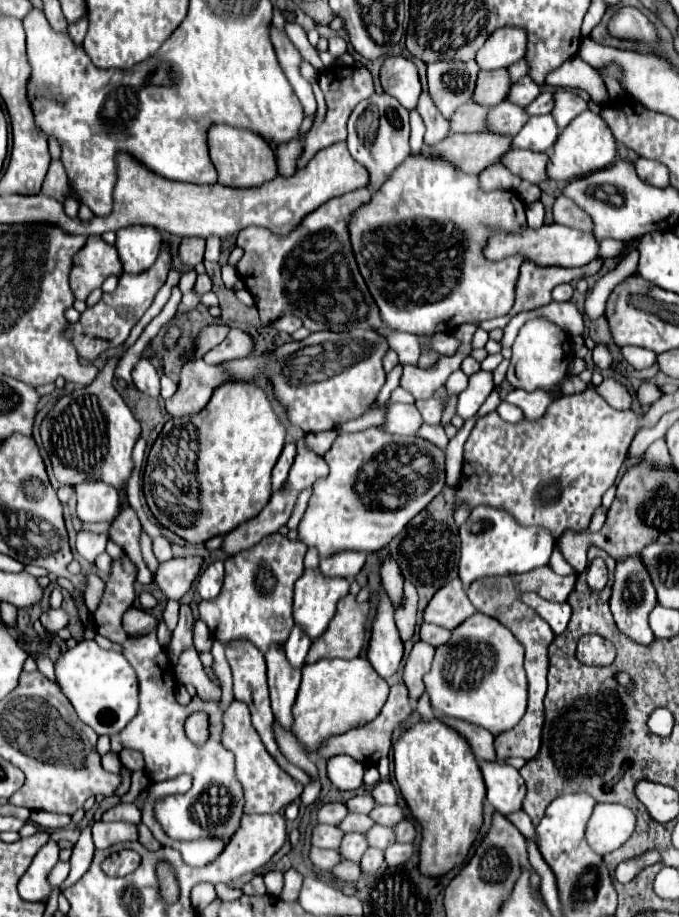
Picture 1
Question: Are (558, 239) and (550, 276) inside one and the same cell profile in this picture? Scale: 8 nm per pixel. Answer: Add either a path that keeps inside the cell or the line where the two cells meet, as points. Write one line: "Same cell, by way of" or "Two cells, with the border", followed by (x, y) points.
Two cells, with the border (524, 260), (534, 261), (537, 265), (542, 266), (556, 265), (566, 268), (581, 268), (599, 257)

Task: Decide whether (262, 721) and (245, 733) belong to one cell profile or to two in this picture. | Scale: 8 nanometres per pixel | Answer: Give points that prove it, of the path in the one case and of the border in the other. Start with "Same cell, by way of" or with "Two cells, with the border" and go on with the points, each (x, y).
Two cells, with the border (235, 699), (247, 703), (251, 712), (253, 727), (257, 730), (262, 744), (267, 748), (269, 755), (277, 761), (279, 767), (286, 772)

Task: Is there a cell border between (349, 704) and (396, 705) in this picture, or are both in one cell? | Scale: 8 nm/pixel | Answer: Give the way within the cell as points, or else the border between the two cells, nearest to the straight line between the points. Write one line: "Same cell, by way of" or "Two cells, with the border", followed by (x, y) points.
Two cells, with the border (327, 737), (347, 732), (349, 729), (354, 729), (355, 727), (366, 725), (369, 721), (373, 721), (387, 702), (390, 686)

